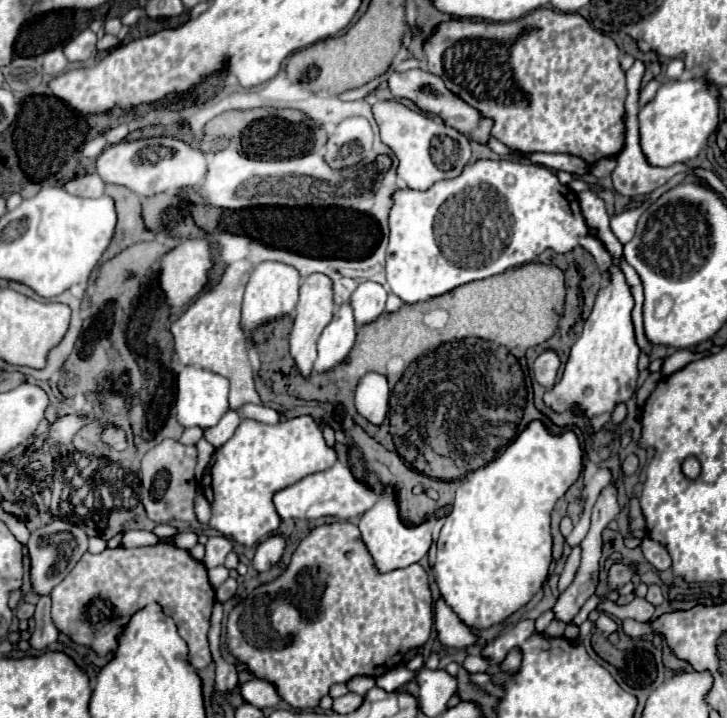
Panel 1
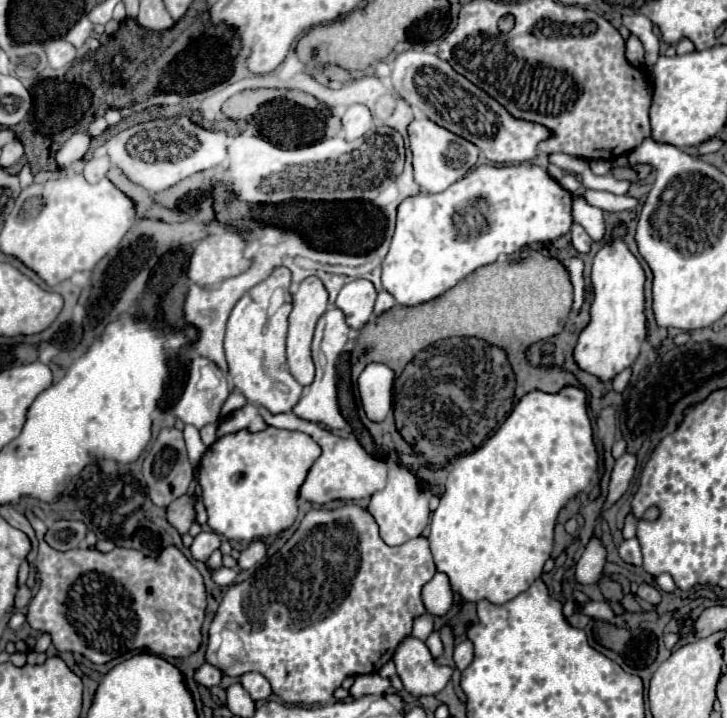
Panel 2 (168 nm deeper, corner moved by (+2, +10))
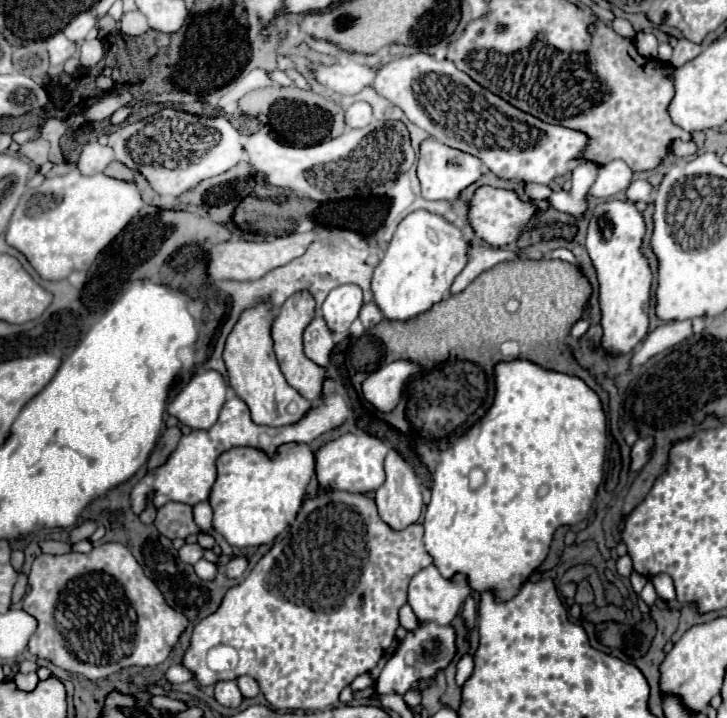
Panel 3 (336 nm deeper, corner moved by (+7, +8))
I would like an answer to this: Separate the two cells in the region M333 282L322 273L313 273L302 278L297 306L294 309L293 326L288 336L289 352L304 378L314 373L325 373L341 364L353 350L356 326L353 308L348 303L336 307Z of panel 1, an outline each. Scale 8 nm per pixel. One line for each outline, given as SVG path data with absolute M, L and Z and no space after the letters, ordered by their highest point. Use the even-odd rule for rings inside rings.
M313 273L302 278L300 284L297 306L294 309L293 326L288 336L289 352L297 366L297 370L304 378L314 374L314 364L317 358L317 340L323 329L329 325L334 315L336 306L334 304L333 282L322 273Z
M348 303L341 304L317 340L314 372L325 373L341 364L353 350L355 340L353 308Z

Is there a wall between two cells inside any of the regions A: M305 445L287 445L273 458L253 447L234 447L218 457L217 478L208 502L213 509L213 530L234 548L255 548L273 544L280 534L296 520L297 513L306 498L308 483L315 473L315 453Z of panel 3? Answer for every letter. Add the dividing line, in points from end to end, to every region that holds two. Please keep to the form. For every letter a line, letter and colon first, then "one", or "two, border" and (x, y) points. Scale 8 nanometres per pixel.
A: one

